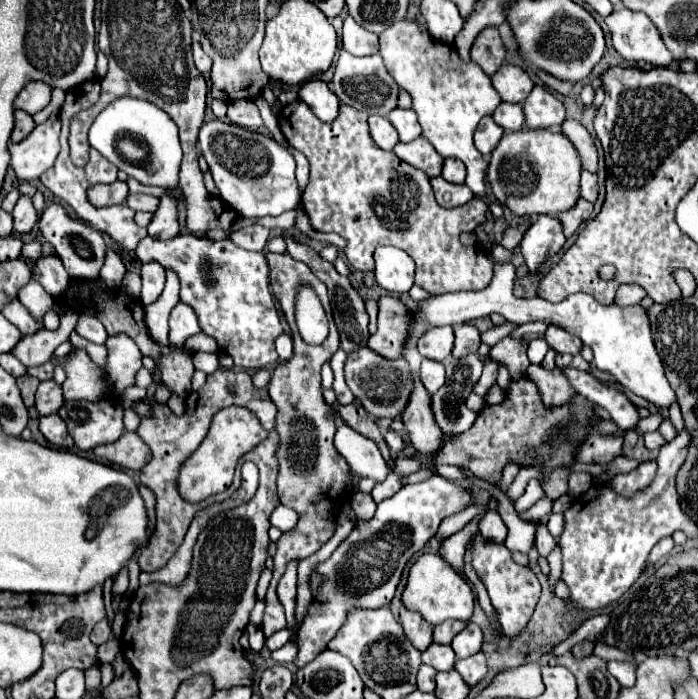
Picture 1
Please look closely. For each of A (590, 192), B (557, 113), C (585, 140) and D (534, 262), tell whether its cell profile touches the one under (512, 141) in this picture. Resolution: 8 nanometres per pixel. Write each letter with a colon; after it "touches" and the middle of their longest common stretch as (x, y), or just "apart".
A: touches (579, 183)
B: touches (541, 127)
C: touches (574, 146)
D: touches (544, 214)

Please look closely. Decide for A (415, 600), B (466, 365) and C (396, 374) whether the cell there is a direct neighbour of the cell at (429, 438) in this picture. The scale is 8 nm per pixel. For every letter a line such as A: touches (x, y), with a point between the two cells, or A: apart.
A: apart
B: touches (434, 419)
C: touches (410, 397)

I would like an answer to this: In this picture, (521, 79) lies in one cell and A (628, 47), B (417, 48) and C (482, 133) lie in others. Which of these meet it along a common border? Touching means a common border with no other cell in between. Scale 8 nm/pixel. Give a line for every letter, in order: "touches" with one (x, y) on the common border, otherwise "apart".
A: apart
B: touches (495, 89)
C: apart

